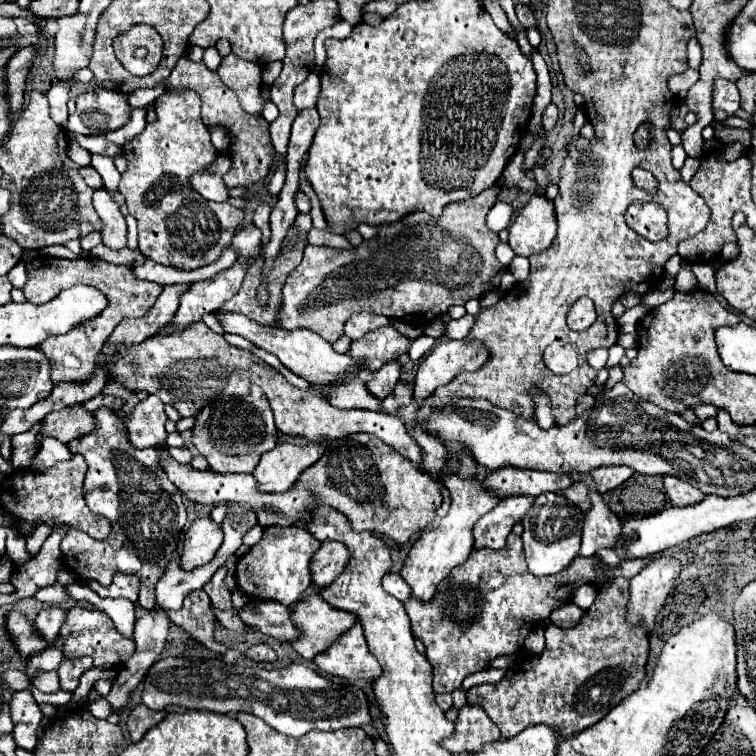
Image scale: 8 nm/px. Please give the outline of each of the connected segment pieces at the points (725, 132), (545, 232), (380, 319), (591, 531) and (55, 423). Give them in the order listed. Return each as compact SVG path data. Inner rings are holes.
M713 123L715 129L715 137L725 141L725 143L733 143L733 141L741 141L745 145L751 145L751 133L743 131L743 129L729 129L729 127L719 127L719 123Z
M533 195L509 225L509 245L515 255L535 255L547 249L557 235L555 205L545 195Z
M355 313L355 315L349 317L349 321L345 323L343 335L351 337L351 339L359 339L365 331L377 329L377 327L381 327L381 325L387 325L387 317L375 315L375 313Z
M579 473L579 481L583 481L589 487L589 499L591 509L585 511L583 519L583 545L580 555L593 555L599 547L613 547L619 537L619 517L611 513L603 497L599 495L595 481L589 473Z
M75 403L63 407L61 411L49 413L41 421L41 431L37 433L37 447L41 445L43 437L55 437L61 443L69 443L83 435L93 433L97 427L95 415L83 407L83 403Z

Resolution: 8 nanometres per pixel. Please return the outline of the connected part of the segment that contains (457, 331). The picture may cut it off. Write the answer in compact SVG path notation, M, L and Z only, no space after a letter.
M479 313L477 315L465 315L465 317L461 317L461 319L457 319L457 321L449 321L447 323L447 331L445 331L445 337L465 337L469 331L471 331L471 327L475 325L475 321L477 321L477 317L479 317Z

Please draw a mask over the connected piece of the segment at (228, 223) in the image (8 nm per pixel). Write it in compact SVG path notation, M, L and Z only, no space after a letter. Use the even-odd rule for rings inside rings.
M169 89L159 99L155 99L153 109L157 113L155 123L147 123L143 133L137 135L131 143L123 145L121 151L129 161L127 171L121 175L119 191L127 199L129 213L137 219L139 225L139 251L155 263L177 267L183 271L193 271L217 261L231 245L231 239L237 227L243 223L243 211L229 203L211 203L203 199L191 187L191 175L204 171L207 165L217 157L215 147L211 145L211 137L207 127L199 115L201 99L191 89Z

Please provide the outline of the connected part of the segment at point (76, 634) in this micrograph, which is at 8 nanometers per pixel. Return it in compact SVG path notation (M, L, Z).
M87 607L69 609L67 619L61 627L61 635L65 637L65 645L63 645L65 659L77 659L77 657L89 655L93 659L93 667L105 667L105 665L121 667L131 657L131 653L135 653L133 641L123 637L115 629L113 621L103 611L97 611L97 609L87 609Z

